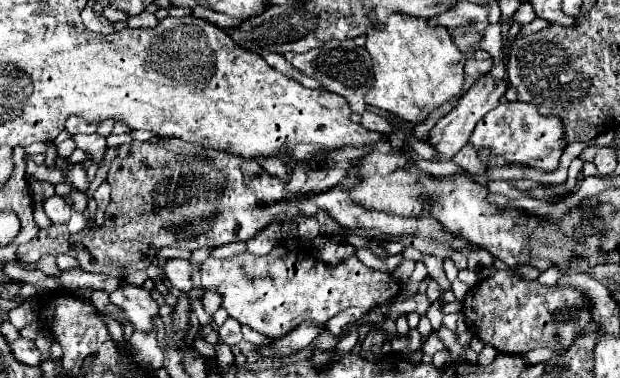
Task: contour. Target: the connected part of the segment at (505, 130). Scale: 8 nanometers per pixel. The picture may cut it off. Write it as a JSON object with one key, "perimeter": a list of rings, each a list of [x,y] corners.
{"perimeter":[[[499,103],[497,109],[489,111],[473,129],[473,135],[469,143],[473,145],[475,151],[479,149],[489,149],[493,157],[505,157],[509,165],[515,167],[533,167],[541,171],[555,171],[559,167],[559,159],[567,147],[563,141],[565,129],[563,129],[563,119],[551,115],[543,117],[535,105],[531,103]]]}

